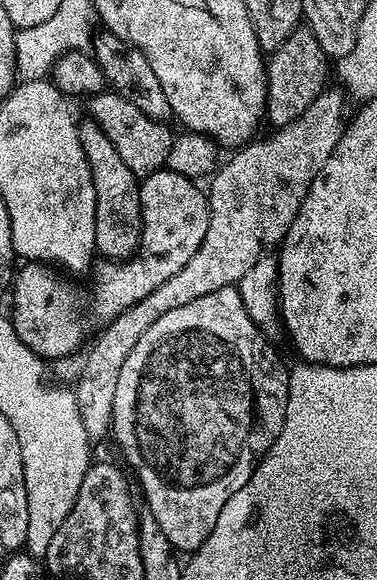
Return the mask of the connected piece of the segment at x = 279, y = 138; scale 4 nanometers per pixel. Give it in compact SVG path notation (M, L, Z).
M324 88L323 93L305 107L300 117L288 125L278 126L272 137L264 141L255 139L236 148L232 152L235 154L215 169L209 181L211 189L206 190L209 231L205 231L205 239L201 247L197 247L193 259L189 259L189 263L185 263L173 279L165 279L157 291L149 291L145 299L133 303L133 307L106 322L100 328L103 330L99 338L90 342L91 350L90 345L86 350L87 362L79 373L79 382L73 385L88 441L98 443L111 430L117 375L121 375L121 366L129 351L137 347L137 339L141 339L141 335L149 331L149 327L153 327L165 311L173 311L173 307L193 303L193 299L238 286L245 271L249 271L249 267L253 267L253 263L270 250L267 249L270 245L278 246L289 227L293 227L293 219L297 219L297 211L301 211L301 203L313 179L325 167L347 128L348 98L342 88L331 88Z

